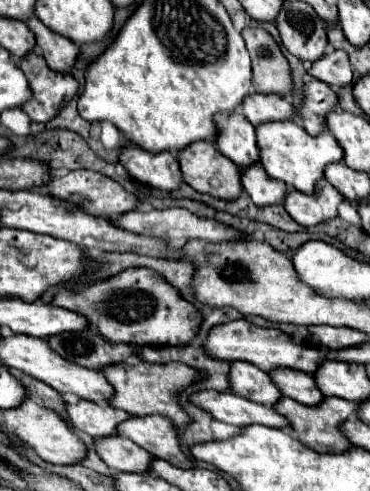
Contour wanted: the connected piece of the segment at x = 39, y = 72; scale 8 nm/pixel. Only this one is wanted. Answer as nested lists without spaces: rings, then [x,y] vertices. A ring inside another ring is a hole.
[[[33,51],[31,57],[19,61],[19,69],[25,73],[33,97],[21,105],[21,109],[29,115],[31,121],[49,121],[57,115],[57,111],[73,99],[79,89],[79,83],[71,73],[57,73],[49,69],[45,59]]]

